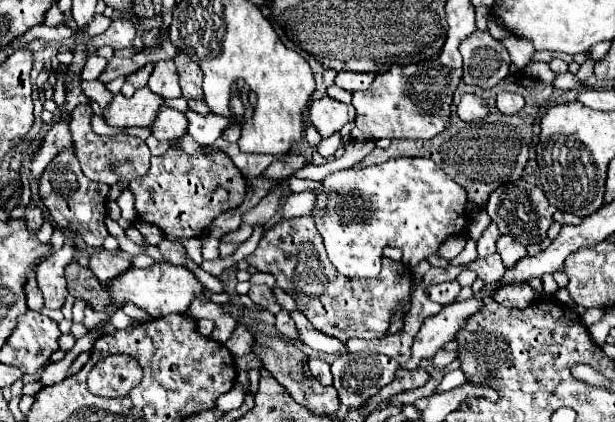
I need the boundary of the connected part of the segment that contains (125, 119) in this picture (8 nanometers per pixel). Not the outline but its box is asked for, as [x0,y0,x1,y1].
[103,87,163,127]

